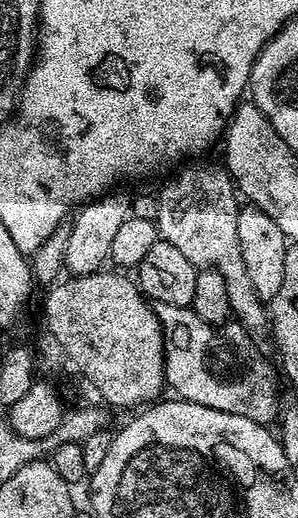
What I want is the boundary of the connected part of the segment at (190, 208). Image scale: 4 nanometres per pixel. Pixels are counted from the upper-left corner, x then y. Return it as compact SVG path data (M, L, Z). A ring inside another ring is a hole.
M199 164L196 168L183 168L163 189L157 192L158 206L154 219L159 227L162 240L169 242L169 246L177 246L189 262L193 262L200 270L214 270L225 278L225 286L229 290L229 302L234 319L242 324L248 332L258 334L266 329L269 324L269 312L265 301L253 290L249 282L249 274L245 271L245 262L241 259L241 246L237 242L237 218L239 217L240 201L235 201L237 189L231 173L226 167L210 168L207 164Z

